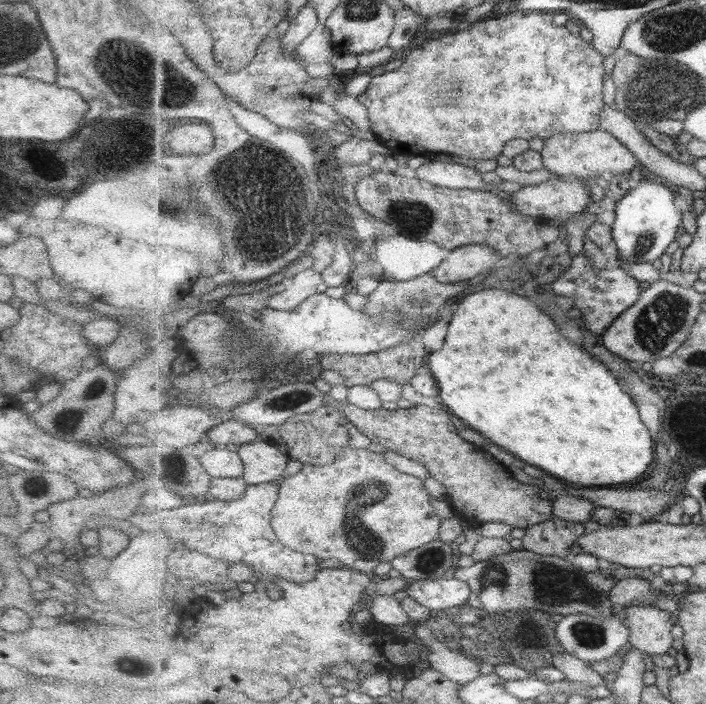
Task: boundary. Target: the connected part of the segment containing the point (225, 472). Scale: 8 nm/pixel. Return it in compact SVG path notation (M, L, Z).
M224 447L214 448L199 455L202 465L214 478L236 478L244 476L244 462L238 452L227 450Z

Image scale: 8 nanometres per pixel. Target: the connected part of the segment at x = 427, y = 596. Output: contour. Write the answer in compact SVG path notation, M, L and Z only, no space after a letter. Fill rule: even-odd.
M455 576L451 579L435 578L418 580L407 588L408 596L431 611L462 608L470 599L472 588Z

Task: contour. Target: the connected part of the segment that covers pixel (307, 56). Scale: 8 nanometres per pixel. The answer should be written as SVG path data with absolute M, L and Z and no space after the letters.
M319 25L313 34L306 38L296 50L297 58L304 64L321 64L337 56L334 36L327 26Z

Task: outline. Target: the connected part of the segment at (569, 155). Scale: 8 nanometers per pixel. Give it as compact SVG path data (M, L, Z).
M603 129L595 132L563 133L544 140L540 152L544 158L544 166L557 176L566 179L597 178L605 173L628 174L639 166L639 158L625 146L615 135Z

